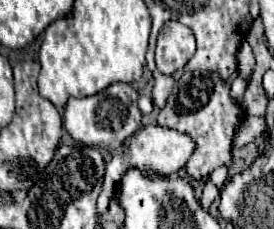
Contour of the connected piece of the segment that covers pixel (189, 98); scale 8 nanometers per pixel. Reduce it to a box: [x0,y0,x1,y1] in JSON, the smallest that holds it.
[158,71,244,179]

